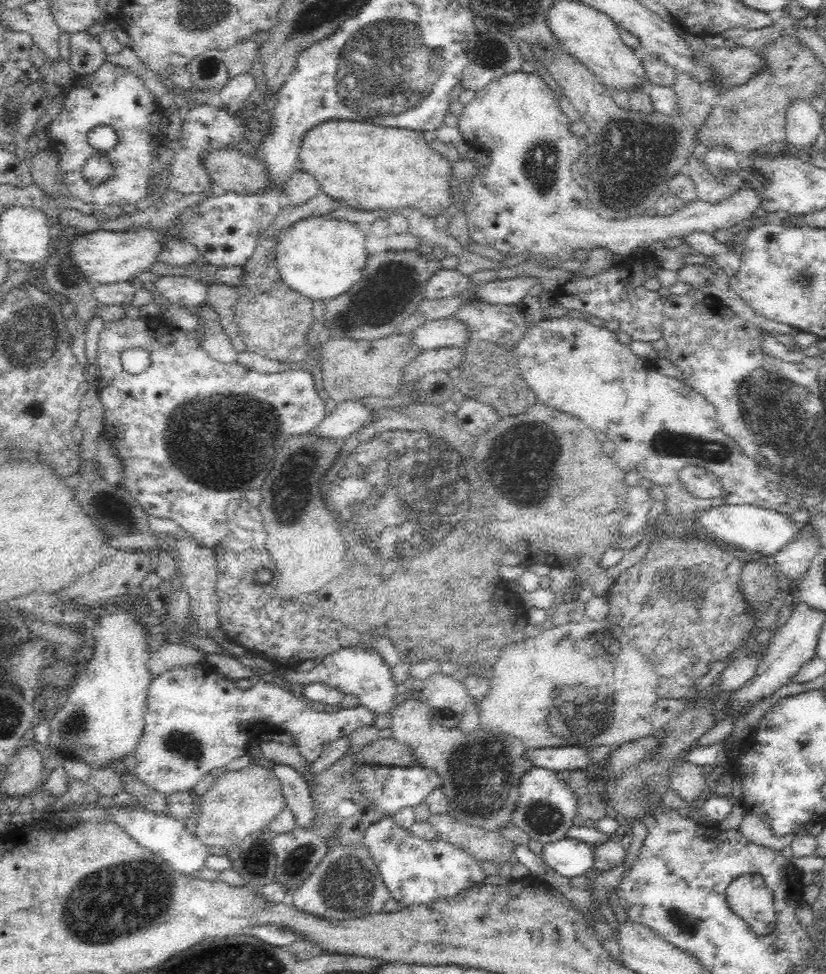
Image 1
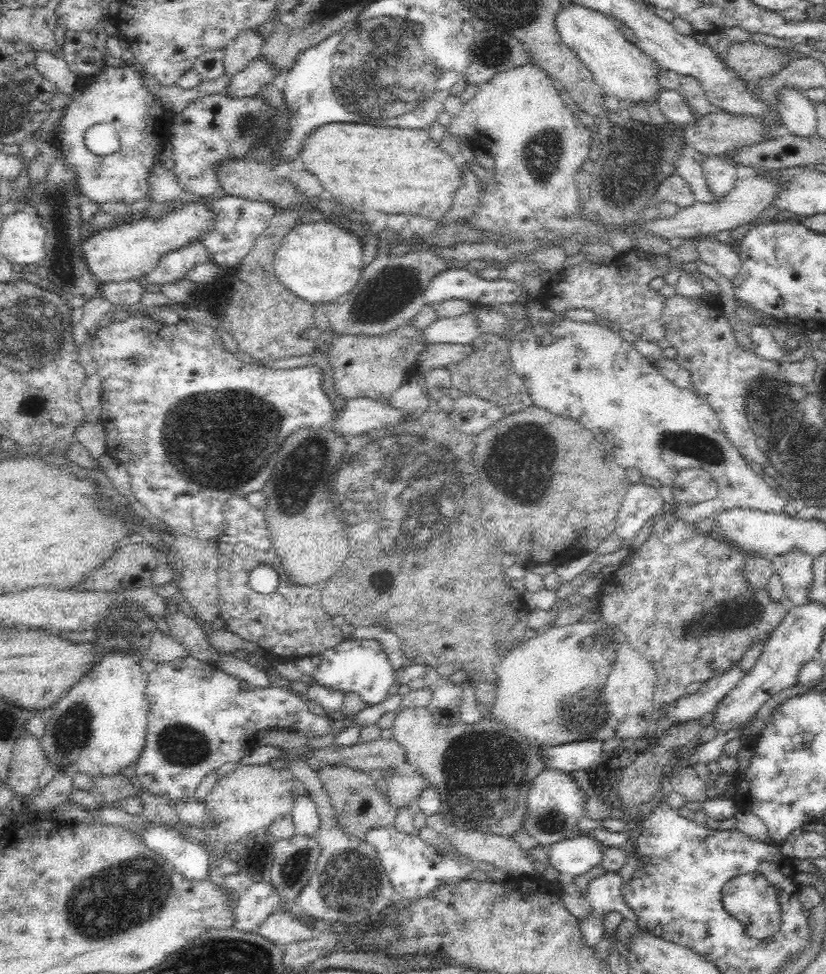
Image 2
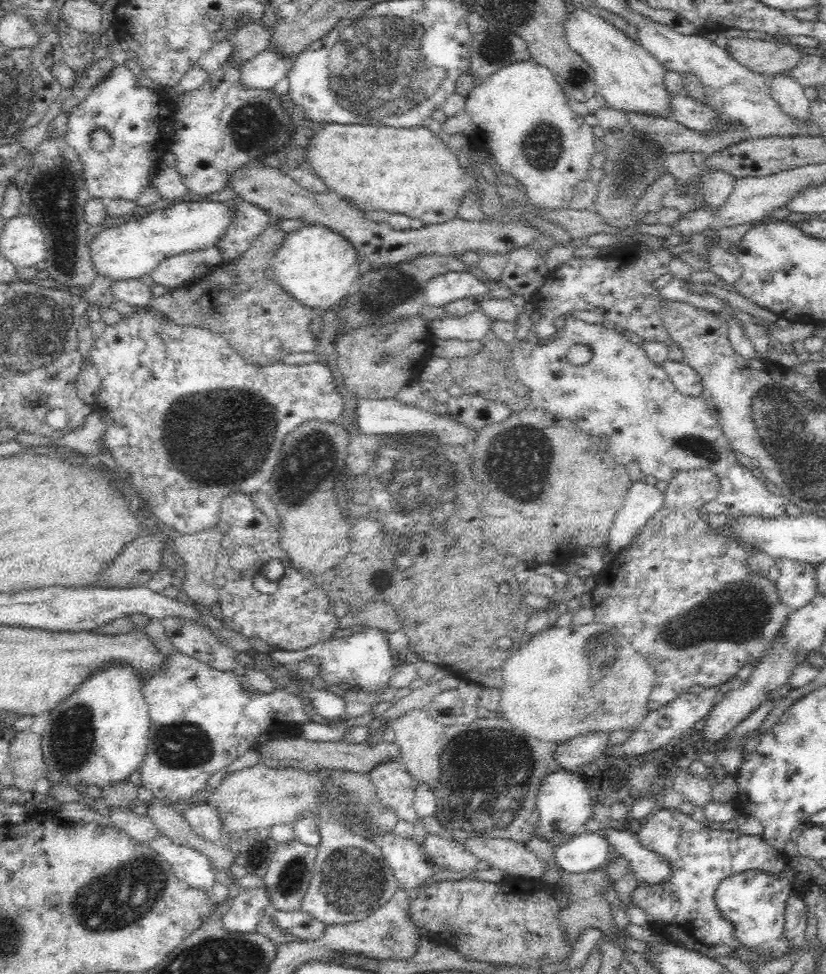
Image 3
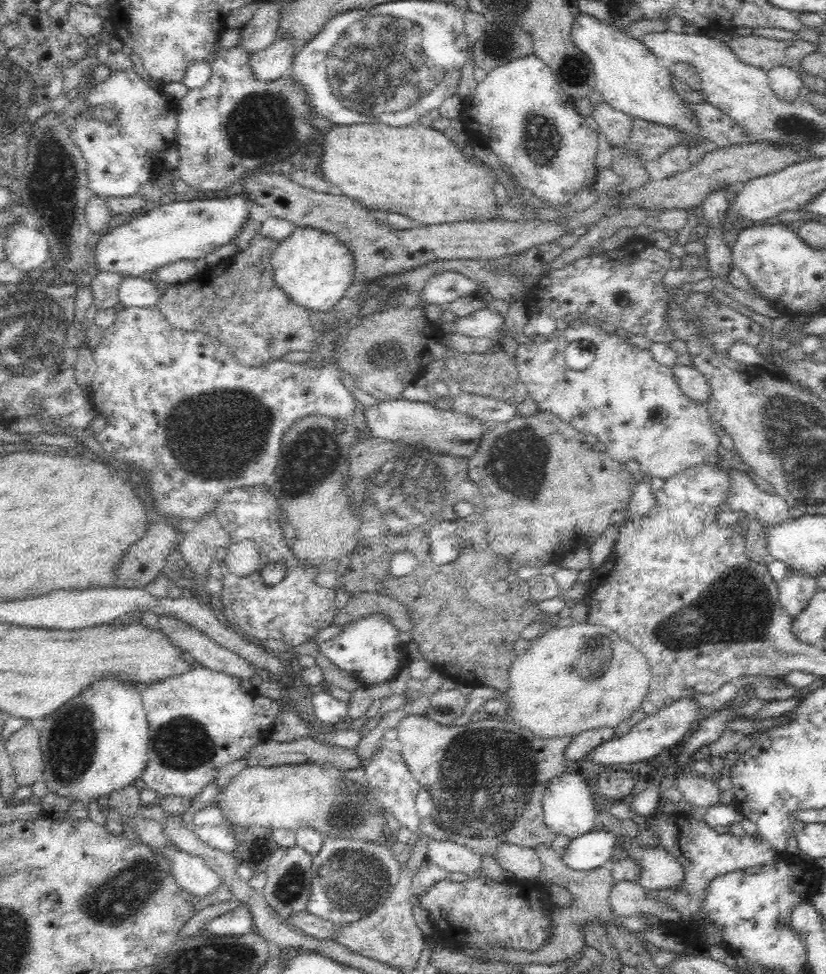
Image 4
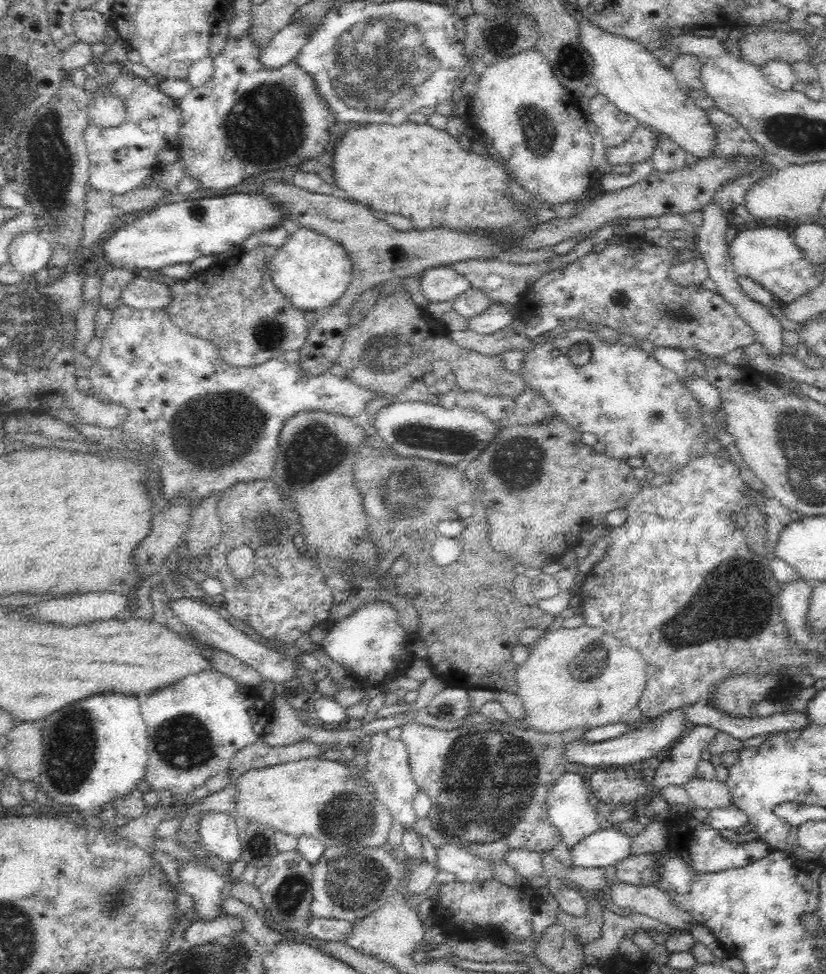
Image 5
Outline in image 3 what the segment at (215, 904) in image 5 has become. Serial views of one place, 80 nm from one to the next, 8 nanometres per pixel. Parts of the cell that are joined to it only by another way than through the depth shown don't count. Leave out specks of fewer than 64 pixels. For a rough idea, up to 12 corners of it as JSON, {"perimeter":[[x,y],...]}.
{"perimeter":[[164,834],[149,847],[192,889],[212,888],[211,861]]}

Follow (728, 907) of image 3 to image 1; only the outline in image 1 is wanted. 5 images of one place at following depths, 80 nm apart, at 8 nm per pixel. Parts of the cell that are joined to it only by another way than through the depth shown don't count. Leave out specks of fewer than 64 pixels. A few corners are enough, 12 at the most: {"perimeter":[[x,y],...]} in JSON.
{"perimeter":[[743,874],[726,891],[730,910],[758,935],[777,925],[762,875]]}

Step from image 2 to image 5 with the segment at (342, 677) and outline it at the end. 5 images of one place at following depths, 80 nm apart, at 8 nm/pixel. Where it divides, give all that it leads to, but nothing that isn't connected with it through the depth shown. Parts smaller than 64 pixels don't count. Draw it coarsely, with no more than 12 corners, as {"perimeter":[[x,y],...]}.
{"perimeter":[[366,604],[320,647],[362,682],[389,682],[414,657],[396,610]]}

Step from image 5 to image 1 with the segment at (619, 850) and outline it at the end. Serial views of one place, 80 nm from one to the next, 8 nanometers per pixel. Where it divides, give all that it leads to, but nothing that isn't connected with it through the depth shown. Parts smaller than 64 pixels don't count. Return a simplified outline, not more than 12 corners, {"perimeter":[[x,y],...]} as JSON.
{"perimeter":[[563,838],[543,844],[548,868],[569,879],[594,864],[592,846]]}

